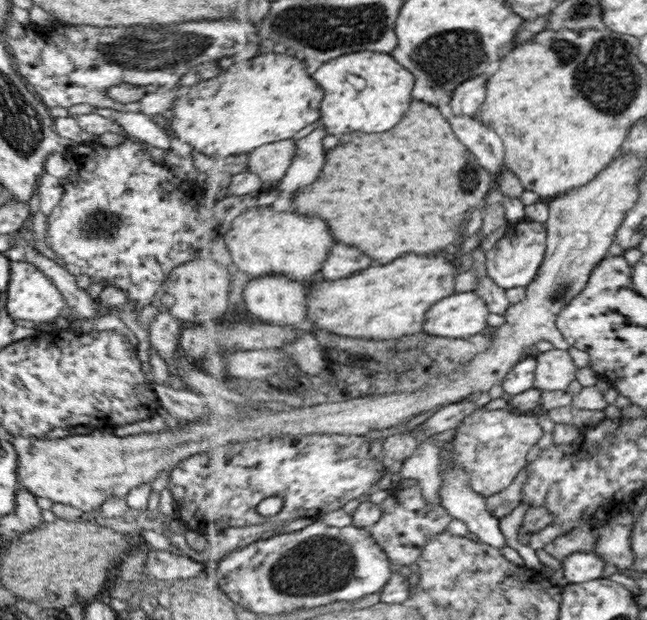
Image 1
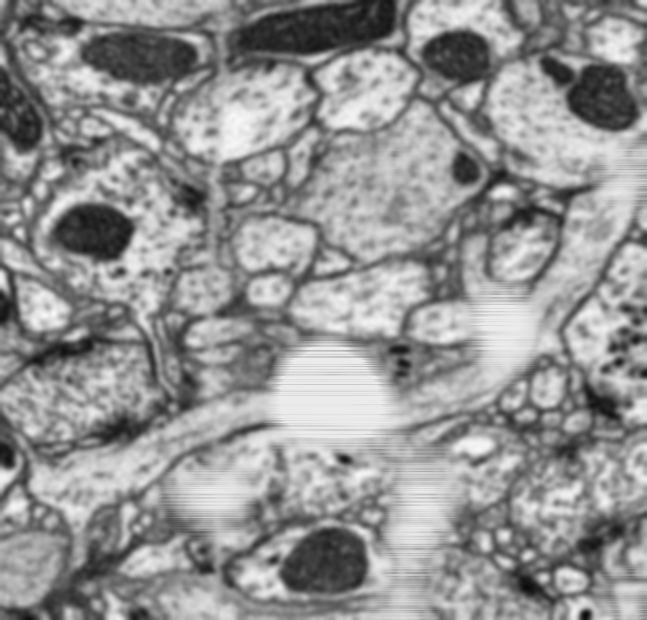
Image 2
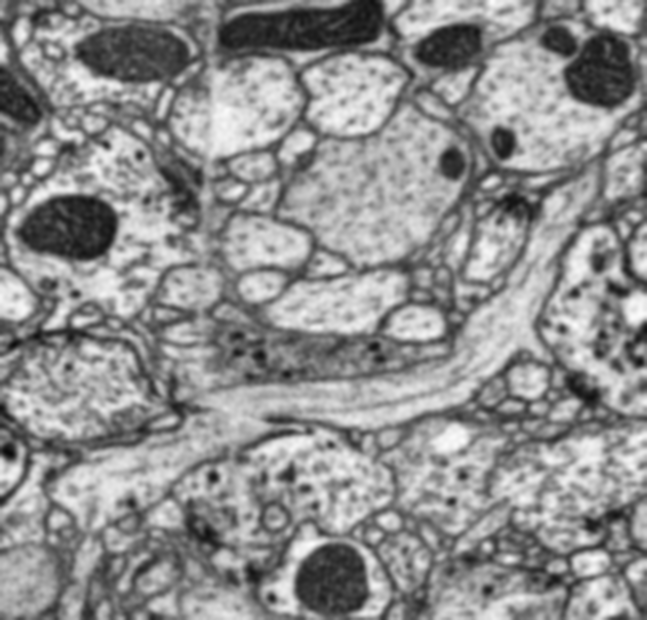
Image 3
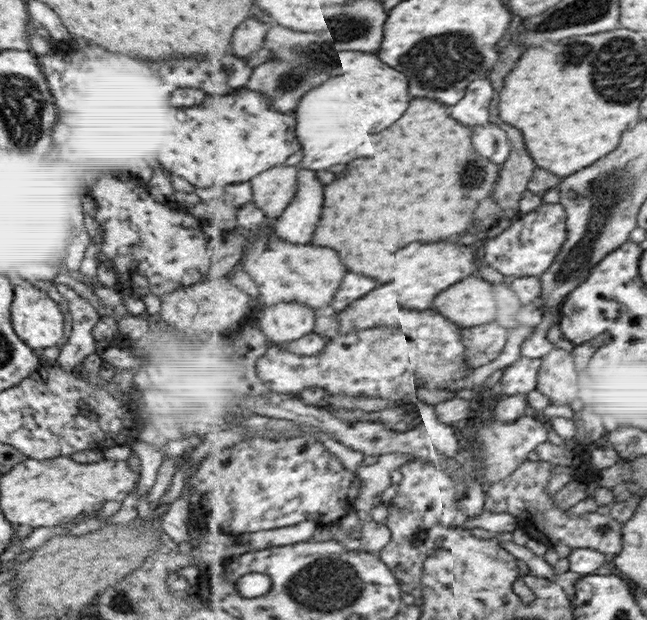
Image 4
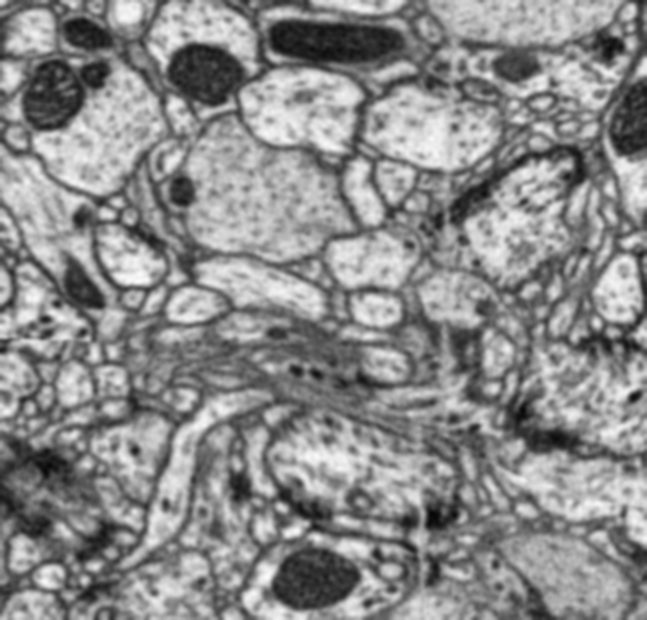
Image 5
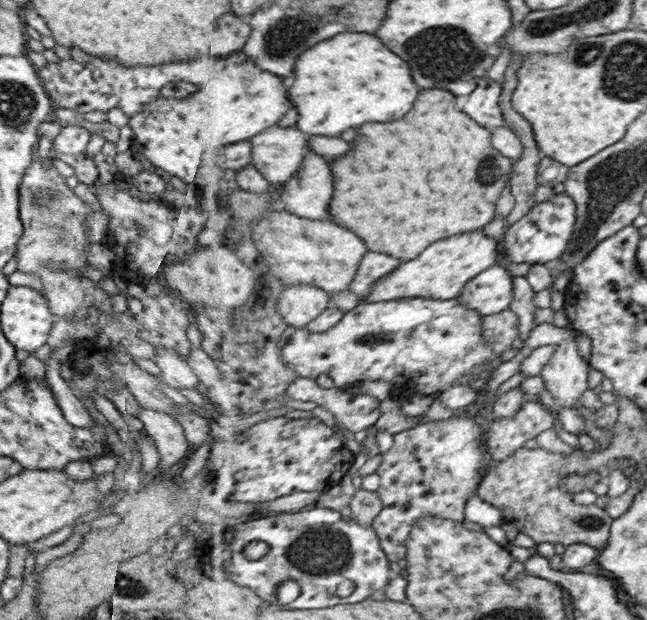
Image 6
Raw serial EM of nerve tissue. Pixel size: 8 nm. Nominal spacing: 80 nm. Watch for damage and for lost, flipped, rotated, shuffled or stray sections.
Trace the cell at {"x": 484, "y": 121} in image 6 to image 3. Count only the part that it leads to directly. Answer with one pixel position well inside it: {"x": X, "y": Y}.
{"x": 454, "y": 87}

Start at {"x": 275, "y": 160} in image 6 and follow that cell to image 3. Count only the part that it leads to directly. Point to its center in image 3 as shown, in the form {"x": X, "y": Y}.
{"x": 252, "y": 168}

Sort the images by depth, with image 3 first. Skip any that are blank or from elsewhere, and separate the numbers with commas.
3, 2, 1, 5, 4, 6

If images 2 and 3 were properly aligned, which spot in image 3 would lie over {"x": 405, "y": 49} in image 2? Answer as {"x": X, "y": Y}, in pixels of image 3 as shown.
{"x": 387, "y": 53}

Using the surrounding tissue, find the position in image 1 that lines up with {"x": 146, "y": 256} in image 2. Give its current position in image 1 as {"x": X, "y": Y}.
{"x": 143, "y": 248}

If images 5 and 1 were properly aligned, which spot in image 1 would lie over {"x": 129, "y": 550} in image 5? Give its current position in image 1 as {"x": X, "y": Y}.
{"x": 505, "y": 533}

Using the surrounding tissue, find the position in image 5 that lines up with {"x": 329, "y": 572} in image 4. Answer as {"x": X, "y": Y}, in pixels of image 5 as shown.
{"x": 309, "y": 566}

